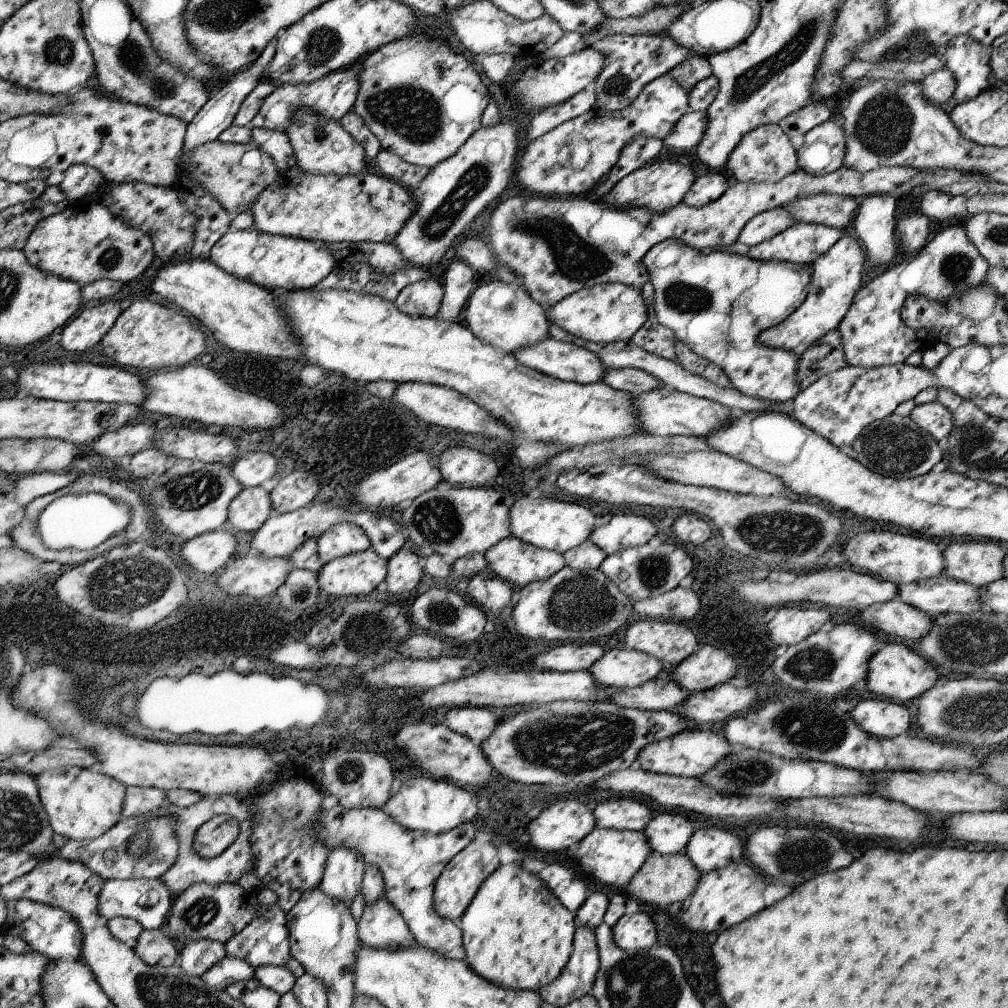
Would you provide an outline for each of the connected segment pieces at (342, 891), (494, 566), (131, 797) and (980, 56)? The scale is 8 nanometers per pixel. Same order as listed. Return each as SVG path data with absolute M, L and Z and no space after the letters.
M347 848L329 850L319 890L329 898L341 900L349 908L355 894L361 892L363 872L365 864L355 852Z
M511 534L507 538L499 540L497 544L493 544L493 548L489 548L483 556L485 556L485 562L487 562L487 570L495 578L501 578L501 580L509 582L513 588L525 588L527 584L549 580L549 576L553 576L555 572L565 568L563 554L559 554L555 550L543 550L543 548L537 548L537 546L531 546L531 544L523 544L521 540L517 540Z
M129 786L127 792L125 792L125 800L123 800L123 806L121 806L121 818L119 820L137 818L141 814L155 812L163 802L167 802L163 790Z
M971 36L953 38L945 46L941 56L945 56L945 62L947 62L945 68L955 78L955 92L953 92L955 102L965 104L977 98L981 92L985 92L991 86L989 48L985 48Z

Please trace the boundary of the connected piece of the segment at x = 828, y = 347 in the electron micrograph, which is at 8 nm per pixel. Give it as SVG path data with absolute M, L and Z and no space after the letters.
M827 332L817 344L813 344L805 354L799 356L797 366L797 384L799 392L809 388L819 378L833 374L847 366L843 344L841 344L841 332Z

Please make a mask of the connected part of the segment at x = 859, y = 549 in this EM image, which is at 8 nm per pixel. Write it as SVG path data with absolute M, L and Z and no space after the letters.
M887 528L887 532L859 532L843 544L843 558L847 560L847 568L865 572L869 576L879 576L883 582L891 582L895 586L913 584L921 580L933 580L943 574L943 546L933 544L927 538L907 536L907 532L899 532Z

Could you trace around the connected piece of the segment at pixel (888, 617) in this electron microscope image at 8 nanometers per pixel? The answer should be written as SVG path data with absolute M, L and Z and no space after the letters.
M899 598L885 604L871 604L857 618L867 628L875 628L909 644L919 642L919 638L923 638L933 624L933 620L925 612L901 602Z

